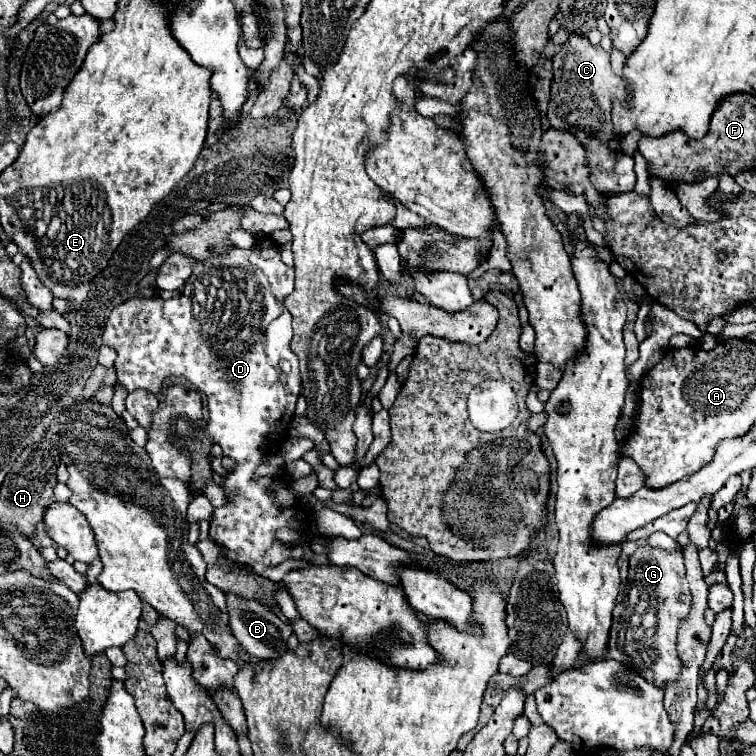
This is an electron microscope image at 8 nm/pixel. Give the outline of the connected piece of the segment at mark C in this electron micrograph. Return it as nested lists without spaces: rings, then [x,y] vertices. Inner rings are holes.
[[[569,34],[561,50],[553,56],[553,82],[547,118],[553,128],[569,128],[579,142],[599,138],[601,142],[617,140],[611,124],[611,96],[623,100],[627,94],[625,82],[611,70],[609,54],[601,46],[593,46],[587,36]]]

